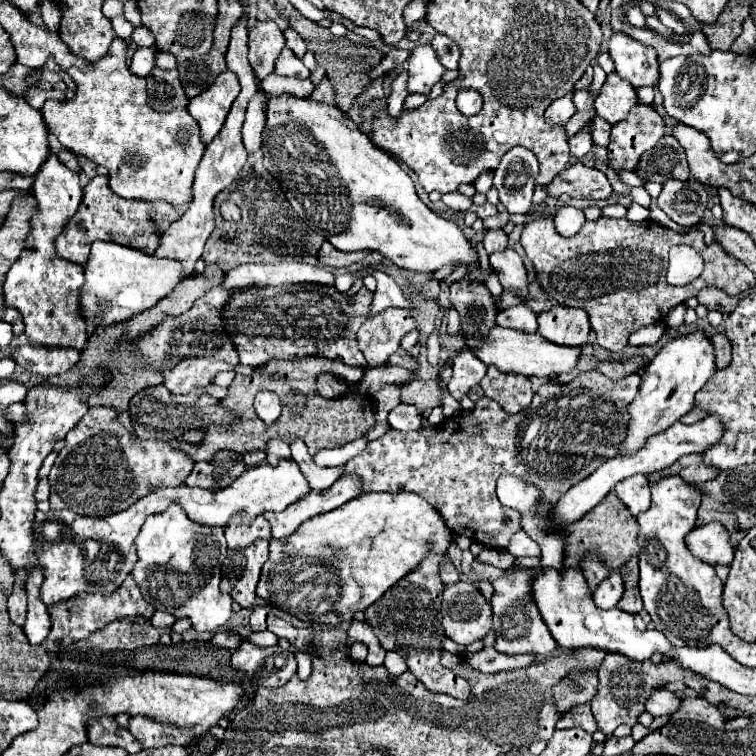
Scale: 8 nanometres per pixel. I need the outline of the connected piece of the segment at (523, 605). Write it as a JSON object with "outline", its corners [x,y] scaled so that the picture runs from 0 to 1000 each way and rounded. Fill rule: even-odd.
{"outline":[[[714,753],[704,758],[667,758],[661,766],[653,769],[653,790],[651,790],[651,808],[653,808],[653,837],[656,851],[653,858],[667,866],[714,866],[714,872],[725,869],[735,858],[735,848],[730,845],[725,829],[714,819],[714,811],[701,787],[701,766],[712,761]]]}

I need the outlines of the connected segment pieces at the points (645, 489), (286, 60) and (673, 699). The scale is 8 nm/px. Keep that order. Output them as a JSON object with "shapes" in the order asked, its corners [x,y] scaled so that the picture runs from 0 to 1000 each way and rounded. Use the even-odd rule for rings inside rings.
{"shapes":[[[[836,628],[815,639],[815,655],[831,671],[836,684],[844,684],[860,671],[860,639],[852,628]]],[[[376,62],[373,73],[365,78],[365,99],[378,99],[378,102],[394,102],[394,104],[407,104],[410,94],[402,89],[402,83],[389,73],[386,65]]],[[[868,911],[862,914],[862,919],[854,927],[854,940],[862,948],[870,946],[889,946],[899,933],[899,922],[884,911]]]]}

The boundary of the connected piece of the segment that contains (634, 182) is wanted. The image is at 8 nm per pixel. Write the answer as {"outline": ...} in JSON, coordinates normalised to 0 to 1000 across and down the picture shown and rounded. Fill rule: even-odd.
{"outline":[[[820,226],[817,233],[827,243],[836,247],[851,246],[853,243],[851,235],[837,226]]]}

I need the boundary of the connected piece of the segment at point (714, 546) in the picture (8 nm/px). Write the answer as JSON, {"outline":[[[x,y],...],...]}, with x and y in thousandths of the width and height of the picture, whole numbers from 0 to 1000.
{"outline":[[[950,689],[918,697],[907,710],[907,724],[913,726],[913,731],[918,731],[918,737],[939,747],[966,747],[971,737],[968,721],[963,716],[963,702]]]}

